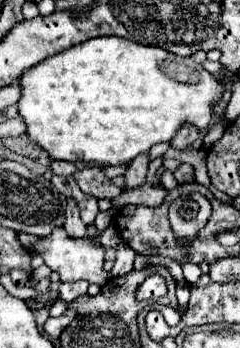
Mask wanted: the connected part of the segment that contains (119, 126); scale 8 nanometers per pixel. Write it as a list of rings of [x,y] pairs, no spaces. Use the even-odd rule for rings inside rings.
[[[99,37],[99,39],[89,39],[85,43],[79,43],[67,51],[61,51],[45,61],[41,61],[39,65],[35,65],[33,69],[29,69],[27,73],[21,75],[19,79],[19,87],[21,87],[21,99],[17,101],[17,109],[19,115],[23,117],[25,125],[27,125],[27,137],[39,145],[41,149],[45,149],[49,153],[51,159],[61,159],[61,161],[85,161],[85,163],[105,163],[105,165],[121,165],[127,163],[131,159],[135,159],[139,153],[149,151],[153,145],[163,143],[163,141],[171,141],[173,135],[177,133],[177,129],[183,123],[193,123],[199,129],[205,129],[211,123],[211,109],[213,103],[221,99],[221,83],[207,73],[199,63],[193,61],[193,57],[175,57],[173,53],[161,49],[161,47],[147,47],[129,39],[121,39],[121,37]]]

